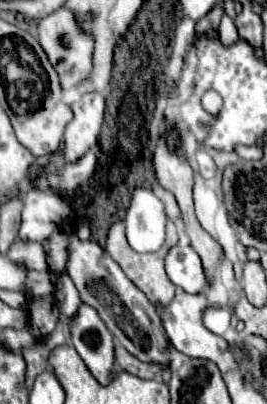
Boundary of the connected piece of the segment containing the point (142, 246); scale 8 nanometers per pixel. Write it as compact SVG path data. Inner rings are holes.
M137 187L127 209L127 241L139 253L151 253L165 241L165 207L145 187Z

